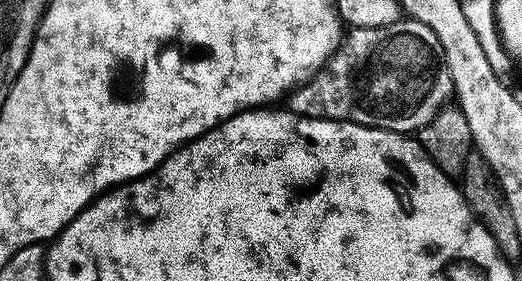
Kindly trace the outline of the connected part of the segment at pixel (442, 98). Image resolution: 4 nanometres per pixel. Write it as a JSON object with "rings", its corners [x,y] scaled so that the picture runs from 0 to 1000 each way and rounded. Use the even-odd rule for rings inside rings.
{"rings":[[[766,68],[736,96],[670,103],[615,246],[554,335],[552,388],[569,416],[678,431],[785,480],[810,459],[868,327],[835,125],[812,82]]]}

